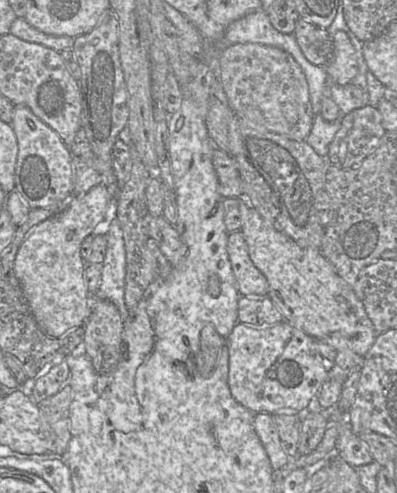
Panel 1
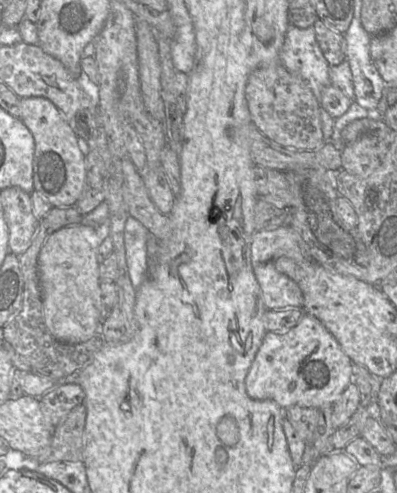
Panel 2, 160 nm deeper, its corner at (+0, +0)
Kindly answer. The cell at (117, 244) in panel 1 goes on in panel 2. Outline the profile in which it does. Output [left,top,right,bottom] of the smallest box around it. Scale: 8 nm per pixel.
[124,217,149,289]

